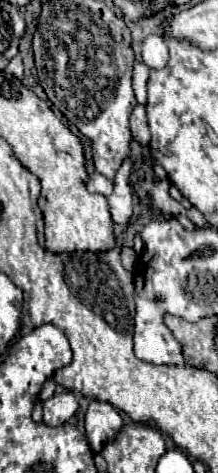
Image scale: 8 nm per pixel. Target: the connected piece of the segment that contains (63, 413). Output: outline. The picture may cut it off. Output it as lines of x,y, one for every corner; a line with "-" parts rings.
72,391
54,393
48,401
44,401
44,423
46,425
62,425
66,423
78,409
76,395

